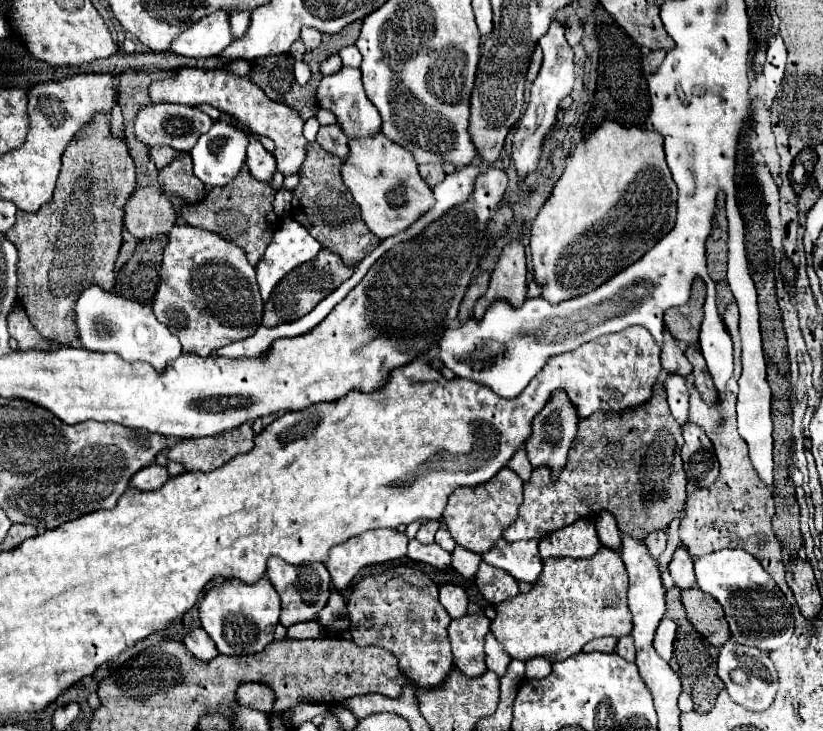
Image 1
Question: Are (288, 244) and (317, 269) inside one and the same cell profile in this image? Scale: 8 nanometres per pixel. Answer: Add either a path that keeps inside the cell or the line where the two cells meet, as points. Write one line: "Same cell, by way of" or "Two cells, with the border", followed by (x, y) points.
Two cells, with the border (264, 302), (271, 298), (273, 289), (291, 271), (294, 271), (294, 268), (315, 259), (322, 248)

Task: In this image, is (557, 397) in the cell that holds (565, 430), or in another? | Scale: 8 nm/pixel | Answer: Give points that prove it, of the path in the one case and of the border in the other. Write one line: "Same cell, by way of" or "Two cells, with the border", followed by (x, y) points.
Same cell, by way of (566, 415)

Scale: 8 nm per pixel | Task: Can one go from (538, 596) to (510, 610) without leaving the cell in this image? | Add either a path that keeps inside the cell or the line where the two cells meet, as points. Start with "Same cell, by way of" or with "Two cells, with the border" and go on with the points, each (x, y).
Same cell, by way of (520, 611)

